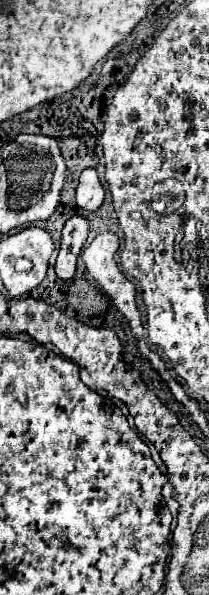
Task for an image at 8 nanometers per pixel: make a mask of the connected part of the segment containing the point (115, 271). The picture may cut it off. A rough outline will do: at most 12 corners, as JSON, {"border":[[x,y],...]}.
{"border":[[98,235],[82,253],[88,273],[128,319],[140,353],[168,369],[145,344],[136,285],[116,263],[118,237]]}

